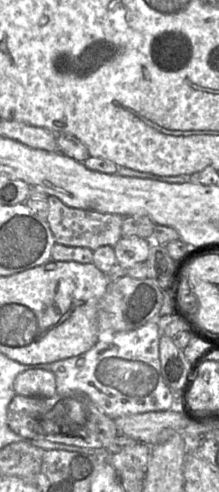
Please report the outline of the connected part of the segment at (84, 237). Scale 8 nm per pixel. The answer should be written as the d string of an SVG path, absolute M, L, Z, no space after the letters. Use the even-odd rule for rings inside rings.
M49 196L47 202L49 205L47 221L58 244L85 247L94 251L102 246L114 247L122 238L121 228L124 218L122 215L69 207L55 196Z

